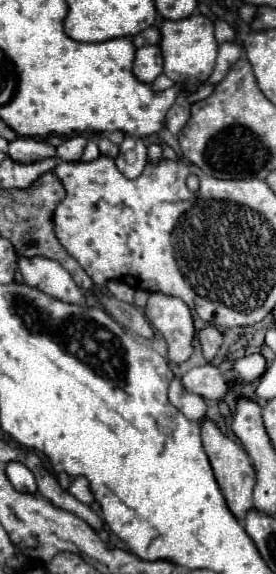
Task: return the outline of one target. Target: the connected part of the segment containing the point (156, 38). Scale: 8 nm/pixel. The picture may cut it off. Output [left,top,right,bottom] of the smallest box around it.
[133,25,161,47]

